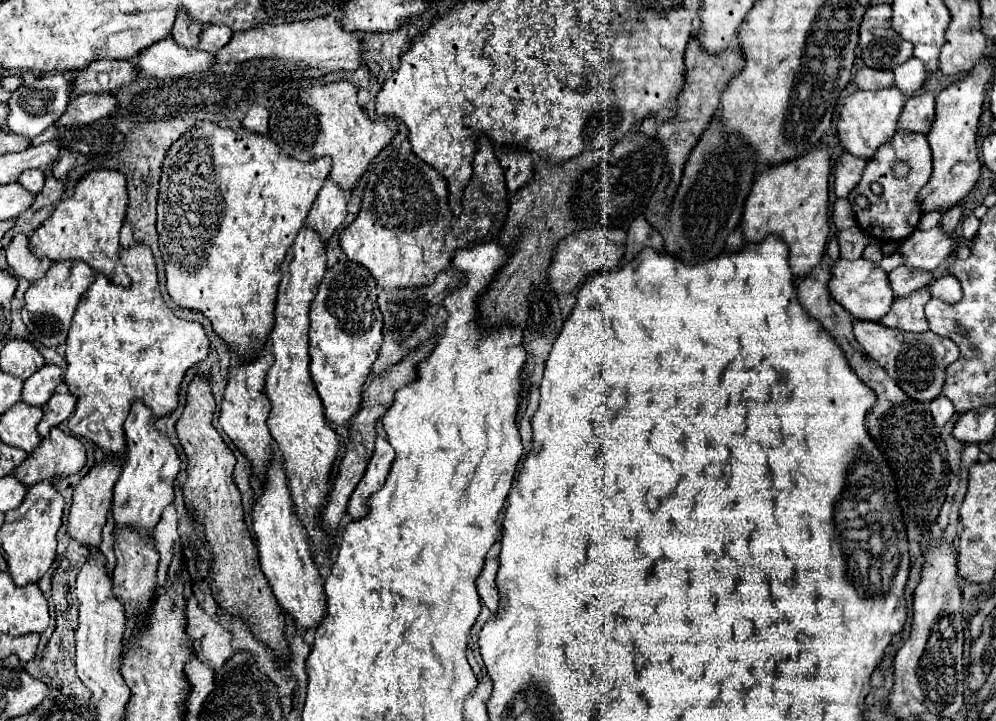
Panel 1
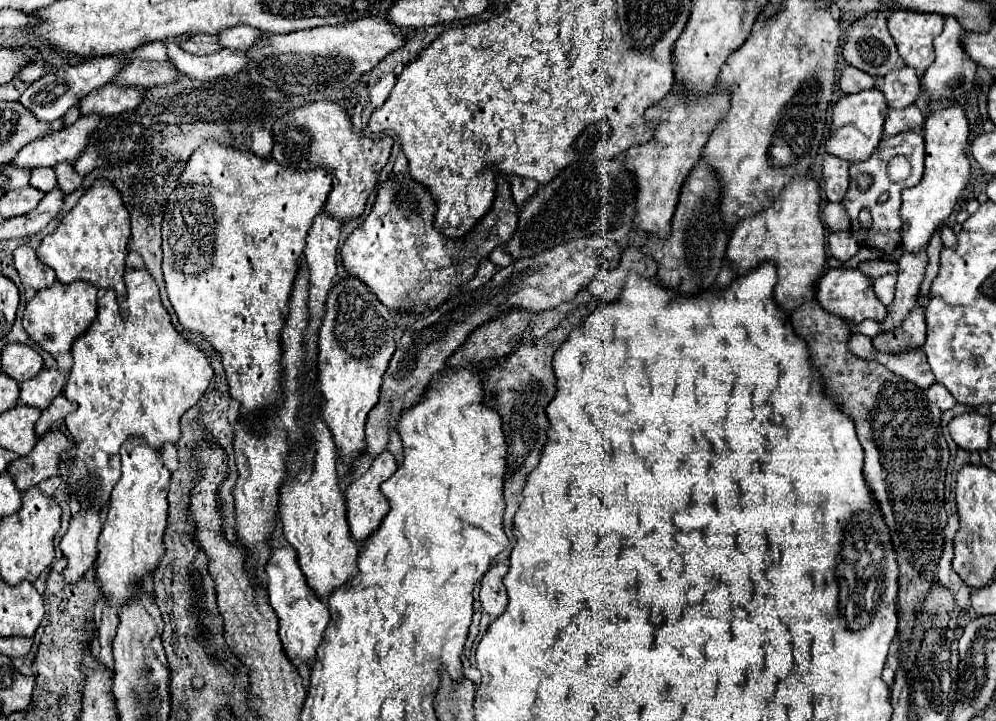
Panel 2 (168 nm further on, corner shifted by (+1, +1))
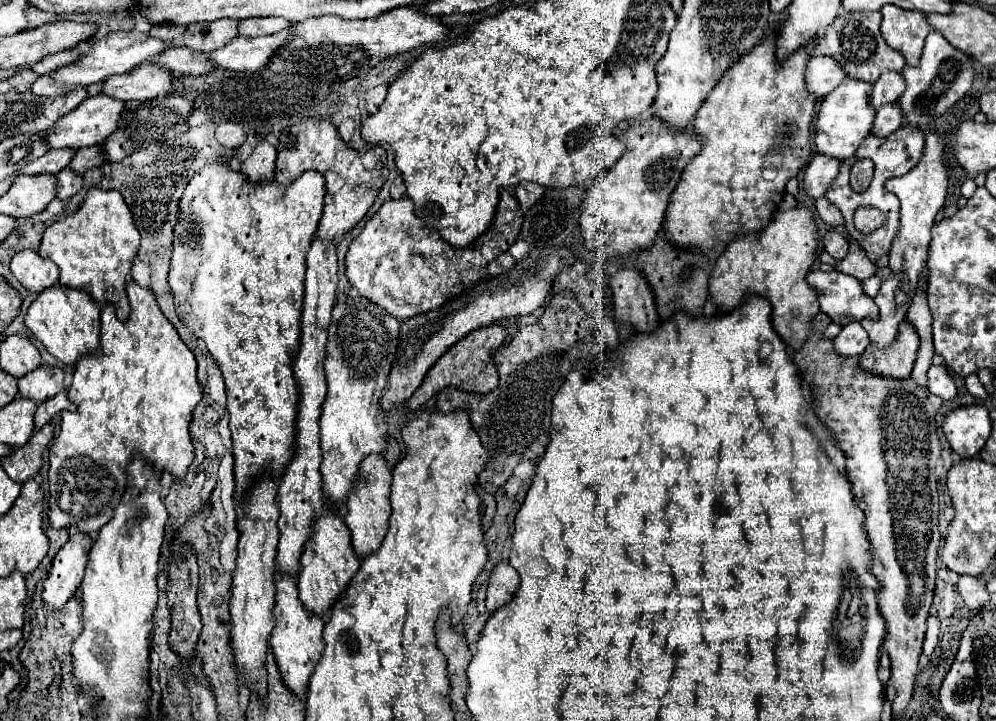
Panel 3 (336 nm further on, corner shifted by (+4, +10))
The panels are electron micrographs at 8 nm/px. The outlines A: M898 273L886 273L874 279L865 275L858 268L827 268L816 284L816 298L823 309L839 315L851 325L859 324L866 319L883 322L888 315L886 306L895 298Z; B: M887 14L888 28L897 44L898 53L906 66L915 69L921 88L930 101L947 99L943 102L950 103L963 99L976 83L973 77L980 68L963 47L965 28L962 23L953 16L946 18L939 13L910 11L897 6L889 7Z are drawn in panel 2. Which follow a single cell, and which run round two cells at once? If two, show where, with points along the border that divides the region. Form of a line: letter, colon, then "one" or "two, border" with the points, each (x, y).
A: two, border (874, 279), (872, 282), (874, 294), (885, 306)
B: two, border (945, 17), (942, 28), (932, 40), (934, 60), (920, 78)

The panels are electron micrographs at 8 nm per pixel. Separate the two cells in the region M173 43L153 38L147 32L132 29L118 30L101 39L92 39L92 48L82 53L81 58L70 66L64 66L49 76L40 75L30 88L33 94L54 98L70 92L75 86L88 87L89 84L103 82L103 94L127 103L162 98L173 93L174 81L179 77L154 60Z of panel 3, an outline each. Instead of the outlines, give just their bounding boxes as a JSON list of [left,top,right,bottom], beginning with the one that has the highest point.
[[30,29,173,98],[103,60,178,103]]

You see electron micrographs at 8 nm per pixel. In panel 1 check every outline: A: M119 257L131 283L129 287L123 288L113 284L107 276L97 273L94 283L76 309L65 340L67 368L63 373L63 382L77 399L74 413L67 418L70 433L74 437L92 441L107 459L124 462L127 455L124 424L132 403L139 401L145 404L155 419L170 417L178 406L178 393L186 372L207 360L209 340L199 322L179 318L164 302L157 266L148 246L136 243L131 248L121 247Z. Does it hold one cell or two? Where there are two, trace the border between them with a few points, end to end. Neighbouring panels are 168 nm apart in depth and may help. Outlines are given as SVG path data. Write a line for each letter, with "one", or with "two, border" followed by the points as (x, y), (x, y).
A: one

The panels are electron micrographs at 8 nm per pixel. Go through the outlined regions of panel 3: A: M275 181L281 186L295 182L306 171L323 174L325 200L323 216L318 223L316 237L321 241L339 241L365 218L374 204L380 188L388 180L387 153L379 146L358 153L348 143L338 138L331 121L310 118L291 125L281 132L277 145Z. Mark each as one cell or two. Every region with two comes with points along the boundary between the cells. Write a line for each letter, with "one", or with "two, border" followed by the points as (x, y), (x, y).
A: one

